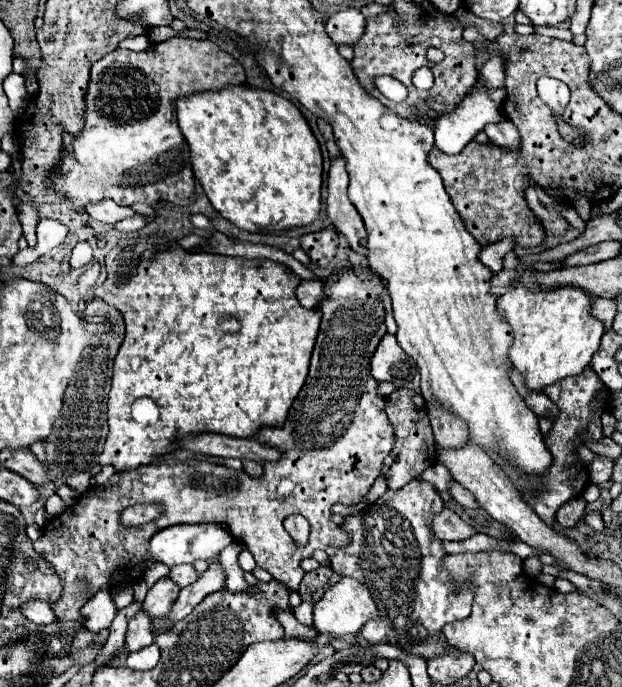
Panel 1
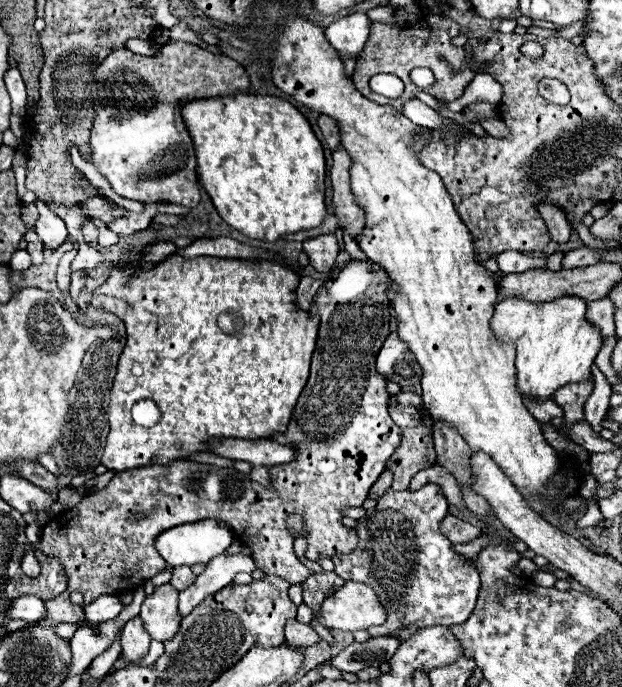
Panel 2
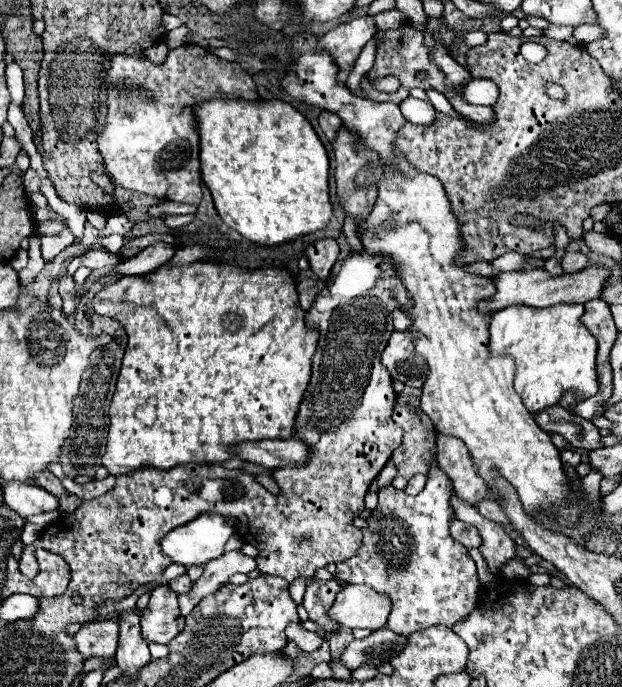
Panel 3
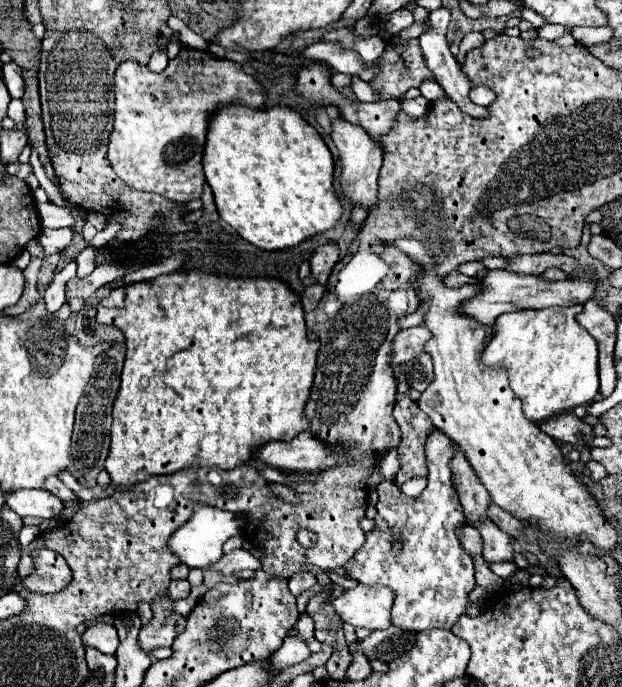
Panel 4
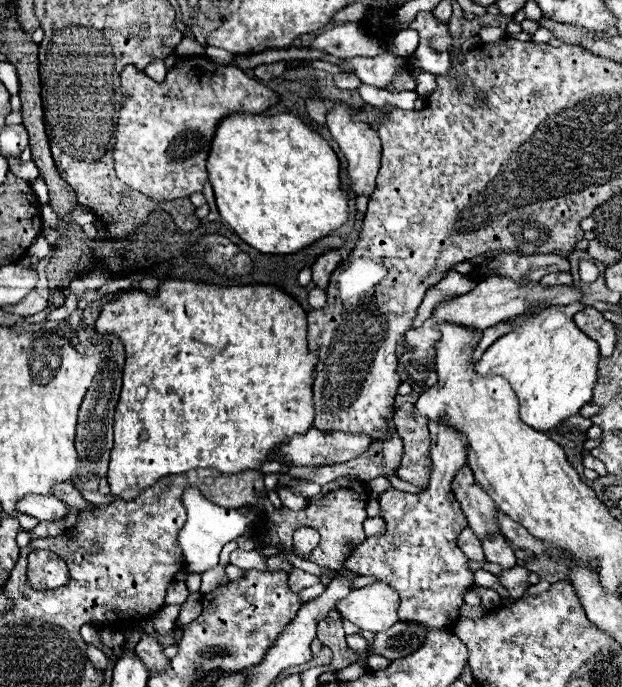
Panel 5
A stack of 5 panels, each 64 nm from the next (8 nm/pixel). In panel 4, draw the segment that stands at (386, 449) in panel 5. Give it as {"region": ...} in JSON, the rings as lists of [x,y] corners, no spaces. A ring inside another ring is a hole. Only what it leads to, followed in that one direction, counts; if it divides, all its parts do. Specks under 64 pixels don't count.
{"region":[[[394,448],[388,454],[384,454],[384,458],[382,458],[382,464],[380,464],[382,480],[394,480],[394,476],[398,474],[398,466],[400,466],[400,462],[396,458],[396,448]]]}

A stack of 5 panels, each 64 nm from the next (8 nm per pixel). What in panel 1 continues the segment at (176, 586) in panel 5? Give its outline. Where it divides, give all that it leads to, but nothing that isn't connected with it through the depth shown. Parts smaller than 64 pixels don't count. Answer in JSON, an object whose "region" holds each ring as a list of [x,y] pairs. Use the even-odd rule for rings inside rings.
{"region":[[[188,564],[188,566],[174,566],[168,576],[170,576],[180,588],[184,588],[184,586],[188,586],[188,584],[192,584],[192,582],[196,582],[196,580],[200,578],[200,574],[194,570],[192,564]]]}

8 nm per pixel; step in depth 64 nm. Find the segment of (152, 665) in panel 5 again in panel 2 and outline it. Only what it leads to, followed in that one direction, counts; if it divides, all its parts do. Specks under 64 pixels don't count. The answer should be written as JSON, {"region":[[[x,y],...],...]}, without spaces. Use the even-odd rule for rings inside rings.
{"region":[[[172,584],[156,586],[154,592],[144,600],[140,616],[144,618],[146,630],[152,636],[152,640],[162,642],[166,638],[174,638],[182,620],[176,614],[176,606],[178,606],[178,590]]]}

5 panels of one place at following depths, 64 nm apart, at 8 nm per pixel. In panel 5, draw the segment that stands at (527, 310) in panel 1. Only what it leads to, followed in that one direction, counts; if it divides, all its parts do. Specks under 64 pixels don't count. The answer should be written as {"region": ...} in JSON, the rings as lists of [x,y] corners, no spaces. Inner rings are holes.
{"region":[[[578,302],[562,308],[548,306],[546,310],[534,316],[520,314],[516,318],[510,318],[512,330],[504,334],[504,338],[498,338],[476,362],[478,374],[500,374],[510,382],[512,390],[520,400],[520,418],[528,426],[534,426],[540,432],[548,432],[550,428],[556,428],[560,422],[580,412],[584,404],[592,402],[592,390],[598,382],[600,356],[598,356],[598,344],[592,338],[588,338],[572,320],[572,316],[580,310],[584,310],[584,304]]]}

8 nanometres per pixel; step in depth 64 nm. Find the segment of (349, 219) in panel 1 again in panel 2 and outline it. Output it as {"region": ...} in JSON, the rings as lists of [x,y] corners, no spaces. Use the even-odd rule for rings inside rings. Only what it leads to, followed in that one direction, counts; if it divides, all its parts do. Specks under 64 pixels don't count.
{"region":[[[342,146],[332,156],[332,214],[338,218],[340,230],[346,230],[352,238],[356,238],[364,230],[364,210],[360,210],[350,192],[350,156]]]}

